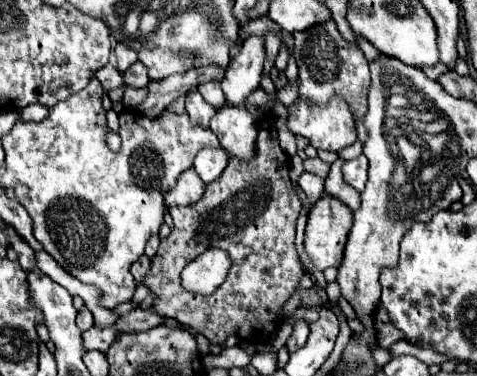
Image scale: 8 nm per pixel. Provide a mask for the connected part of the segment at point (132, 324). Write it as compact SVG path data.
M151 306L149 308L135 308L129 314L121 316L115 324L117 332L141 332L141 330L151 330L159 324L163 324L165 316L157 314Z

